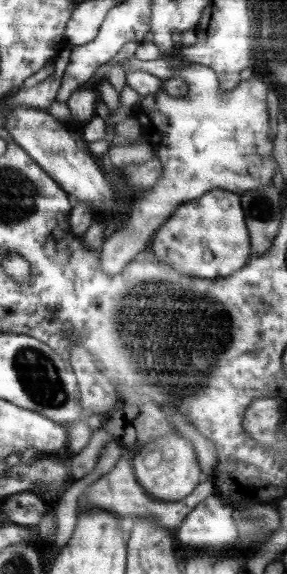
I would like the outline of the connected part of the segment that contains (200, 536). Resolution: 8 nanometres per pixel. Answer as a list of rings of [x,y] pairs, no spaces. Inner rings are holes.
[[[213,493],[207,499],[201,501],[191,513],[187,514],[185,521],[176,531],[177,539],[185,547],[201,547],[201,549],[213,549],[213,547],[229,549],[231,547],[231,549],[235,549],[240,538],[235,518],[232,515],[233,507]]]

